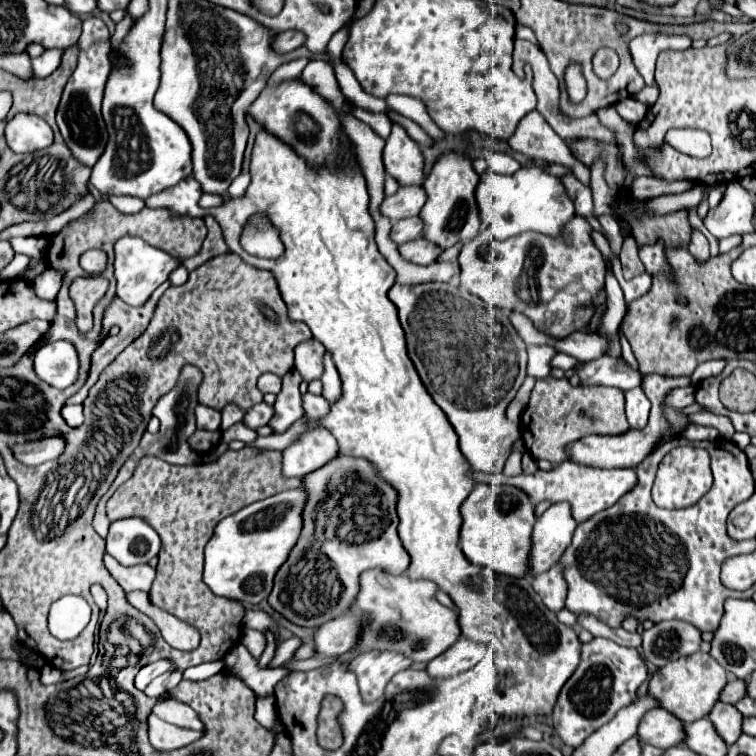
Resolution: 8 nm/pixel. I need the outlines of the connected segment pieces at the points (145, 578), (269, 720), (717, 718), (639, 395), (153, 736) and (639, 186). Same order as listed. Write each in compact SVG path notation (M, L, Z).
M104 555L104 565L106 569L112 573L112 577L118 581L118 585L124 591L134 591L134 589L142 589L142 591L150 591L156 571L150 565L134 565L134 567L124 567L120 565L112 555Z
M258 697L256 701L256 721L262 725L262 727L276 727L278 723L278 717L276 717L276 707L274 707L274 697Z
M722 701L716 703L716 707L710 711L710 721L714 723L716 731L728 745L734 745L742 735L744 715L734 705L728 705Z
M640 387L626 391L626 417L630 427L642 429L648 423L648 413L650 413L650 401L646 393Z
M150 715L150 743L156 749L180 749L198 741L202 735L204 731L184 729L184 727L166 723L156 715Z
M632 177L632 183L630 183L630 191L634 191L636 199L648 199L648 197L658 197L668 193L684 193L688 189L692 189L692 183L688 181L662 183L660 179L654 179L654 177Z

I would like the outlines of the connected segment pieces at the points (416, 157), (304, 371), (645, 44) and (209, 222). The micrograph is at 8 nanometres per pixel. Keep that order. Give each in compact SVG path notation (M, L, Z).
M392 123L392 133L384 145L384 167L400 185L420 185L424 179L420 147L398 123Z
M316 339L304 341L296 347L296 371L302 375L304 381L312 381L322 375L324 371L322 355L324 355L324 345L318 343Z
M646 33L630 41L630 53L632 59L644 77L646 85L654 85L654 69L656 69L656 57L660 51L666 49L688 49L692 45L692 39L688 35L668 35L668 33Z
M206 217L204 221L206 221L206 227L208 227L208 235L206 235L206 241L204 241L202 249L194 257L188 258L183 262L188 272L198 268L206 263L208 259L216 257L216 255L228 253L228 247L224 243L224 237L222 237L222 231L220 231L220 225L212 217Z

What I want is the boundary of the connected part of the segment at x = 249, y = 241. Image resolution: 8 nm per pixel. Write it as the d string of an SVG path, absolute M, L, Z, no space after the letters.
M252 215L240 235L240 245L254 257L280 257L284 243L266 215Z

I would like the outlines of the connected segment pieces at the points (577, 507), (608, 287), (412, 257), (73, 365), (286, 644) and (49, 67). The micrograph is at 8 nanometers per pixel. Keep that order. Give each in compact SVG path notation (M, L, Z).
M566 461L562 465L554 465L552 471L536 471L532 475L518 475L518 477L500 477L500 483L510 483L520 487L522 491L528 491L532 495L534 503L540 503L544 499L552 503L568 501L572 505L572 515L576 515L576 521L590 519L592 515L612 507L620 497L630 493L636 487L636 471L634 469L600 469L600 467L588 467L580 463Z
M606 265L606 285L604 285L604 291L606 291L606 311L604 311L604 319L600 319L600 329L604 329L606 333L616 333L624 315L626 315L626 303L624 303L624 295L622 295L622 289L612 273L612 267Z
M414 239L408 243L398 245L398 251L402 253L402 257L410 263L416 265L430 265L436 263L438 257L444 253L444 249L440 249L436 243L428 241L428 239Z
M64 341L44 343L34 353L34 369L42 381L64 389L74 383L78 373L76 351L70 343Z
M290 637L290 639L282 641L276 649L276 661L274 661L276 665L274 667L280 667L282 663L286 663L292 657L292 653L296 651L296 647L300 647L300 645L302 645L302 641L298 637Z
M44 51L40 57L32 59L32 73L34 77L48 77L60 65L62 51Z

